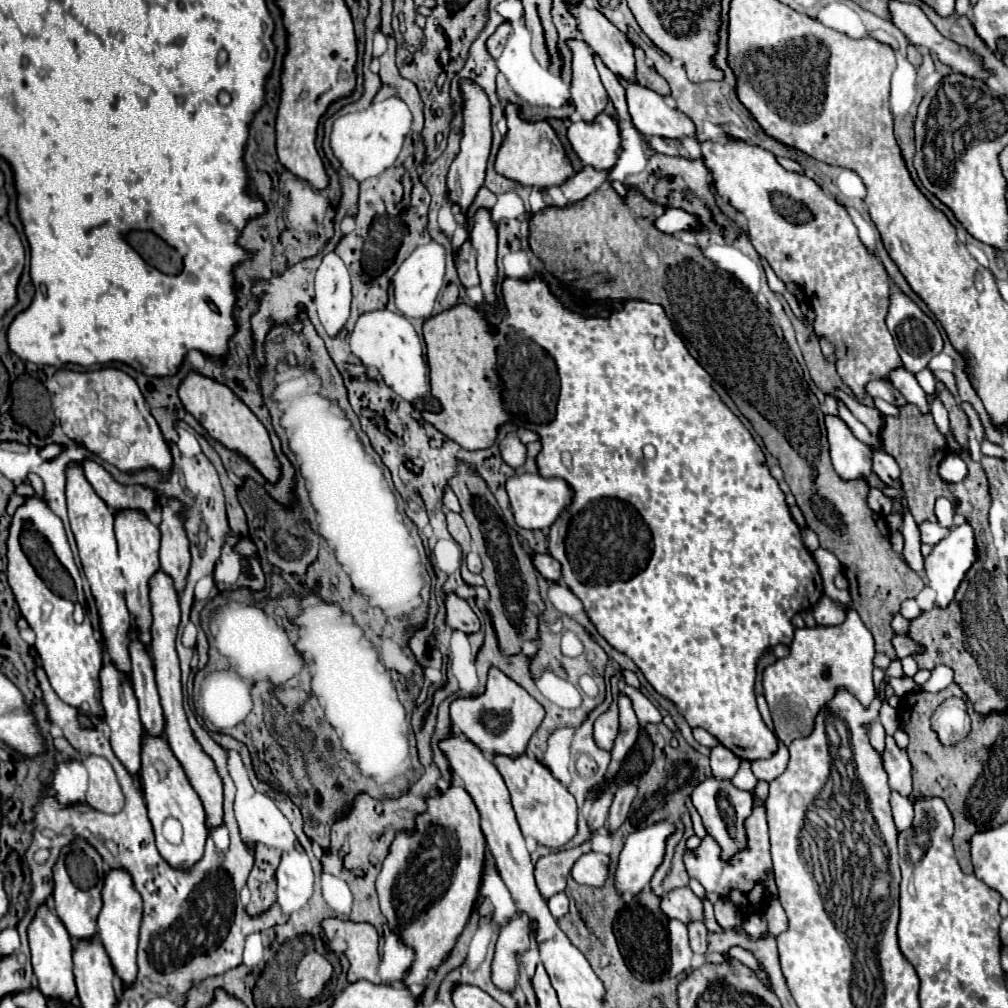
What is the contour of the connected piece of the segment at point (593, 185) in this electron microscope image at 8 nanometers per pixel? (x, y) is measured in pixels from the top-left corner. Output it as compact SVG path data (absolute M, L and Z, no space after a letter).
M584 167L580 173L572 175L566 183L560 185L560 191L564 193L568 205L574 205L582 199L586 199L590 193L594 193L604 181L608 179L606 171L592 171L592 167Z

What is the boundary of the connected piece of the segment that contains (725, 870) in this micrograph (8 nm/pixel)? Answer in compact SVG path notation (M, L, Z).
M754 807L752 815L748 817L746 831L748 831L748 851L740 851L740 855L736 855L736 859L732 859L732 863L724 863L720 859L720 847L716 847L716 841L710 835L706 835L706 839L702 841L702 845L698 847L696 853L684 855L684 863L686 863L690 877L698 879L706 891L716 891L718 895L732 899L736 905L740 905L740 883L748 883L748 881L750 881L748 901L750 903L766 901L764 877L766 877L766 871L772 867L772 859L770 859L770 851L768 851L768 825L764 819L764 807Z

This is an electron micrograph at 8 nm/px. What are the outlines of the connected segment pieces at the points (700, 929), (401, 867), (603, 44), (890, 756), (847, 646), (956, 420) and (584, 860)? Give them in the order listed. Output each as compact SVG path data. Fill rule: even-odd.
M690 923L688 925L690 931L690 947L696 955L706 955L706 947L708 947L708 931L704 923Z
M458 783L450 785L446 793L440 793L434 799L428 799L428 811L416 817L416 833L410 835L396 835L392 843L392 851L388 859L382 863L382 871L376 879L376 891L380 899L382 915L388 919L388 927L402 943L406 943L414 951L414 961L404 977L404 985L424 985L428 973L434 971L444 959L448 959L450 951L454 949L464 925L468 923L482 877L484 865L484 835L480 829L480 815L468 793Z
M584 1L580 3L580 7L572 7L570 5L570 11L578 17L578 21L580 21L580 25L578 25L578 29L580 29L580 37L602 57L602 61L604 61L604 65L612 71L612 73L616 73L618 77L622 77L624 81L628 81L628 83L636 83L636 63L634 63L634 45L628 41L628 37L626 35L622 35L598 9L594 9L594 7L588 7Z
M888 735L886 737L886 751L884 751L884 769L888 773L890 789L908 797L912 793L912 765L908 761L906 751L896 747L896 741Z
M822 547L816 549L812 557L820 567L824 594L848 609L846 609L846 621L836 627L816 625L814 629L810 627L796 629L790 655L778 659L774 665L764 669L764 677L762 677L764 697L768 701L776 733L786 745L790 745L794 739L802 739L812 733L818 711L830 699L834 699L838 689L846 689L848 693L852 693L864 707L868 707L876 695L872 683L874 637L862 623L856 609L852 609L849 591L834 587L834 577L840 571L840 561L830 551L824 551Z
M938 383L936 393L938 393L938 397L944 401L946 409L950 411L950 425L952 425L952 431L954 431L956 439L958 439L964 447L968 447L968 439L966 439L966 425L968 425L968 419L966 419L966 413L958 407L958 403L954 401L954 397L948 393L948 389L946 389L942 383Z
M590 851L586 855L582 855L574 869L572 869L572 877L580 883L580 885L590 885L590 887L604 887L606 879L608 879L608 865L610 865L610 857L604 853L596 853Z

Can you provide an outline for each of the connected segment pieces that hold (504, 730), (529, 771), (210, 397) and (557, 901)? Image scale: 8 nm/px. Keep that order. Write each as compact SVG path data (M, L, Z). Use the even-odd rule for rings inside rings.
M492 669L488 673L486 691L478 697L456 699L450 705L452 725L458 733L470 739L486 755L508 755L522 757L526 753L528 739L544 719L544 707L530 697L520 685L508 679L502 671Z
M532 755L524 759L492 759L500 775L504 777L516 819L526 837L534 837L540 845L560 849L564 847L578 831L578 805L574 795Z
M188 373L184 383L180 385L180 399L188 413L192 413L200 425L208 431L208 435L220 441L226 449L240 453L246 461L250 461L268 483L276 483L280 479L280 463L274 455L270 435L266 427L256 419L256 415L222 383L214 379L202 377L198 373Z
M564 893L554 895L554 897L548 901L548 909L550 909L550 913L552 913L556 919L562 919L562 917L568 913L568 897L566 897Z

